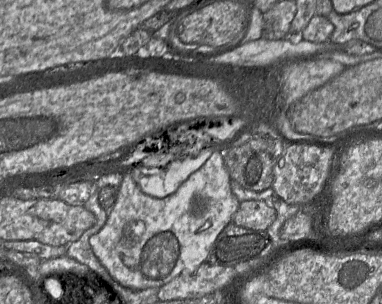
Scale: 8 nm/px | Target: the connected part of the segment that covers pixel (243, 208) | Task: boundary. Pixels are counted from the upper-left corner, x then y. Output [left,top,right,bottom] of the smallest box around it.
[232,200,276,231]

